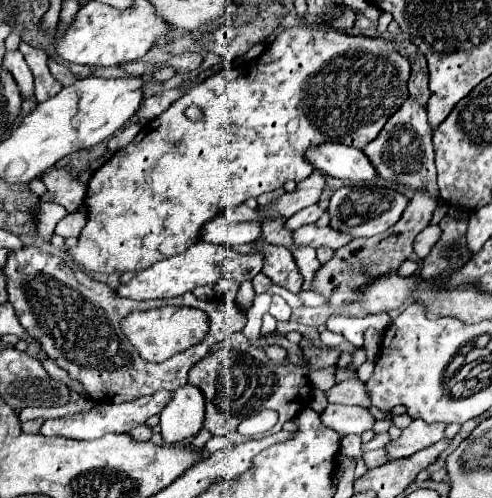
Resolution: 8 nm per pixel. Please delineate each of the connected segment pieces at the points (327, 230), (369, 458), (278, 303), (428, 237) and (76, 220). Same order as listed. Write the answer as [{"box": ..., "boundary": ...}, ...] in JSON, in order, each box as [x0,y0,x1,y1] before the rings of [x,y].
[{"box":[293,224,353,250],"boundary":[[[305,224],[301,226],[299,230],[293,232],[293,238],[295,238],[295,244],[299,246],[329,246],[333,250],[339,250],[341,246],[349,244],[353,240],[351,234],[345,234],[345,232],[339,232],[339,230],[333,230],[331,226],[325,226],[325,228],[319,228],[315,224]]]},{"box":[363,450,389,468],"boundary":[[[371,450],[371,452],[363,454],[363,460],[365,460],[367,468],[377,468],[377,466],[389,462],[389,454],[387,454],[387,450]]]},{"box":[269,296,291,322],"boundary":[[[273,296],[269,314],[271,314],[275,320],[279,320],[279,322],[287,322],[289,316],[291,316],[291,308],[289,308],[289,304],[287,304],[281,296]]]},{"box":[413,226,441,260],"boundary":[[[427,226],[425,230],[421,230],[415,238],[415,244],[413,244],[413,252],[419,256],[419,260],[423,260],[431,248],[437,244],[437,240],[441,238],[441,228],[439,226]]]},{"box":[55,210,87,238],"boundary":[[[77,210],[77,212],[69,214],[67,218],[63,218],[63,220],[55,226],[55,234],[63,236],[63,238],[69,238],[69,236],[75,236],[75,238],[77,238],[77,236],[81,234],[81,230],[83,230],[85,224],[87,224],[85,212]]]}]

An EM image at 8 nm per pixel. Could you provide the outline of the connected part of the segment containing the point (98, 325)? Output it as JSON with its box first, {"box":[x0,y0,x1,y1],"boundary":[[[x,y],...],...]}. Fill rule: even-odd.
{"box":[3,246,247,402],"boundary":[[[25,246],[9,256],[3,272],[7,274],[7,292],[9,302],[15,308],[15,314],[31,338],[37,338],[41,348],[49,358],[53,358],[63,370],[71,374],[73,380],[81,382],[85,388],[85,396],[95,402],[127,402],[147,394],[155,394],[157,390],[177,390],[187,384],[187,372],[195,366],[207,350],[221,340],[227,340],[231,334],[241,332],[247,318],[245,312],[239,310],[233,302],[211,298],[197,300],[191,292],[181,298],[157,300],[157,302],[133,302],[123,298],[113,298],[113,290],[89,278],[83,270],[69,266],[61,256],[51,256],[35,246]],[[165,304],[199,308],[209,316],[209,332],[207,336],[187,348],[183,354],[175,354],[165,362],[147,362],[143,360],[127,336],[121,330],[121,320],[135,310],[151,310],[161,308]]]}

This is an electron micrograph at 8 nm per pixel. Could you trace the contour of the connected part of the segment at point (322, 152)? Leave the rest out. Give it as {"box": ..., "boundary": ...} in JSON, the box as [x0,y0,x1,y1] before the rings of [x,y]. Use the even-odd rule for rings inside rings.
{"box":[305,142,377,182],"boundary":[[[337,142],[311,146],[305,152],[305,160],[321,174],[335,176],[341,180],[363,182],[373,180],[377,176],[373,166],[369,166],[369,158],[365,158],[361,150]]]}

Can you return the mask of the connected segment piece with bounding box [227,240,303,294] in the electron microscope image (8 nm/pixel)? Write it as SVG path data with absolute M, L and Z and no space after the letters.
M255 240L251 244L241 244L241 246L227 246L233 252L239 254L251 254L251 252L261 252L263 256L263 274L271 278L273 284L289 290L289 292L299 292L303 284L303 276L297 270L297 264L291 256L291 252L283 246L273 246L265 244L261 240Z

